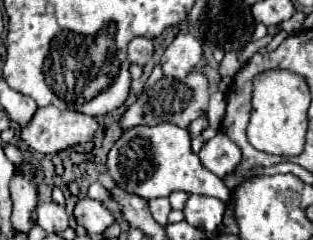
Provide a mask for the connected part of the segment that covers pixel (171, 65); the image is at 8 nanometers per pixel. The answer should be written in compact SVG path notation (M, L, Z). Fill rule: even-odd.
M178 34L172 44L164 50L160 58L160 66L164 76L174 80L184 80L190 70L200 62L202 58L202 46L194 36Z

